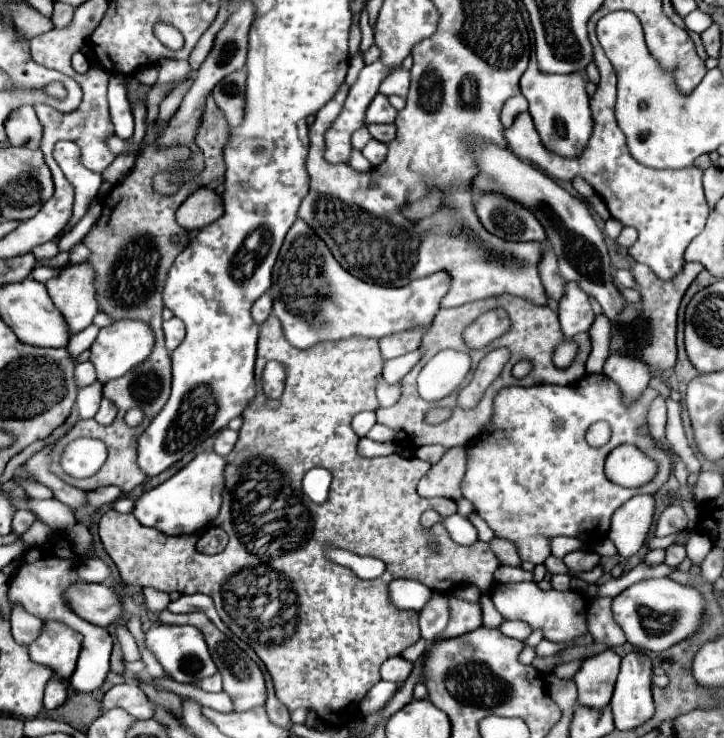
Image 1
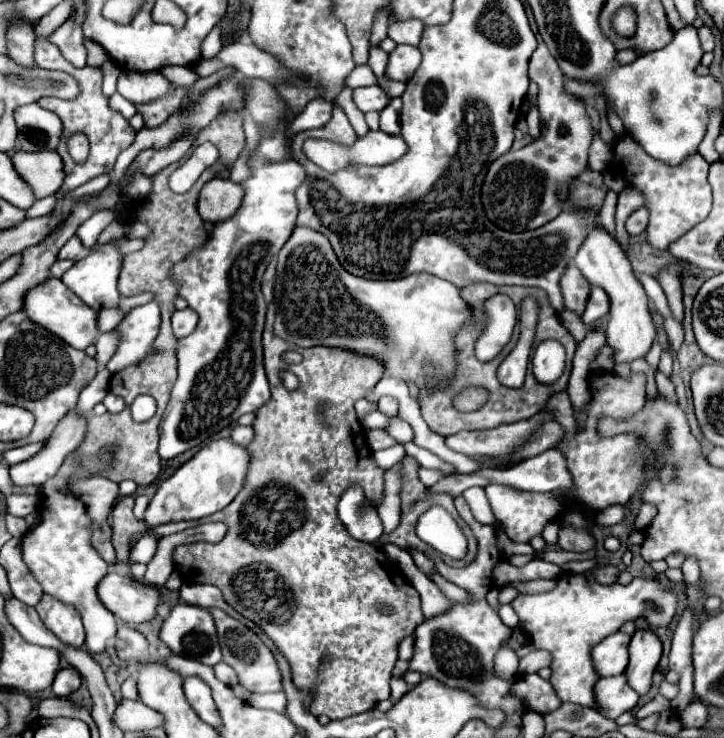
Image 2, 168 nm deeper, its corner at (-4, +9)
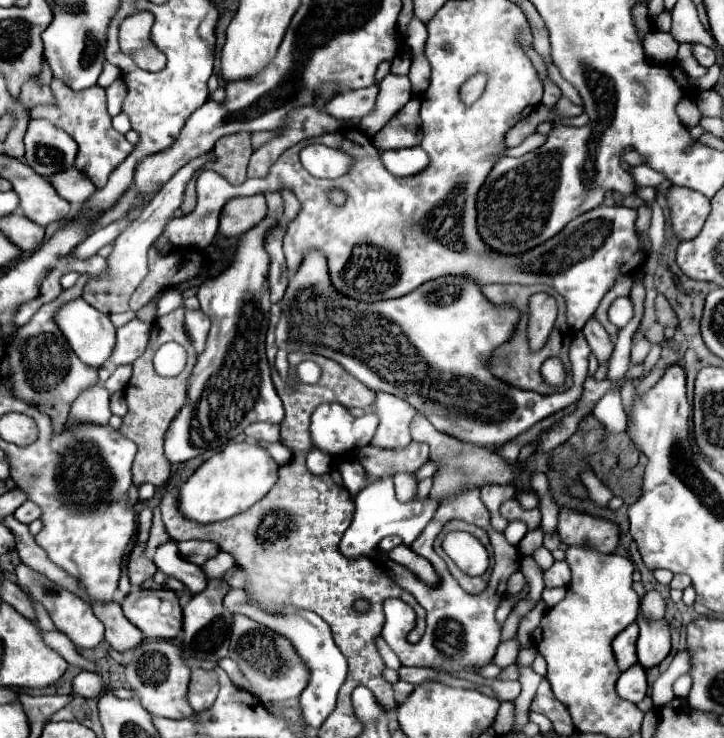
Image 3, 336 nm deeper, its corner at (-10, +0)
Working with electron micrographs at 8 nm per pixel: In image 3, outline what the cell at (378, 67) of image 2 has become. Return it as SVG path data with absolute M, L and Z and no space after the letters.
M387 75L381 85L379 85L379 95L377 95L377 105L375 109L361 119L361 131L367 137L373 137L379 129L385 127L385 123L405 107L405 103L411 99L411 83L409 77L397 77L397 75Z

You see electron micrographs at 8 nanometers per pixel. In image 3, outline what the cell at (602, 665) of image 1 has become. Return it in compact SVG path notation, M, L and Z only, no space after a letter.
M631 623L627 629L623 629L615 639L613 639L613 651L615 651L615 659L619 669L629 669L631 665L637 663L637 651L635 651L635 643L639 637L639 627L637 623Z

